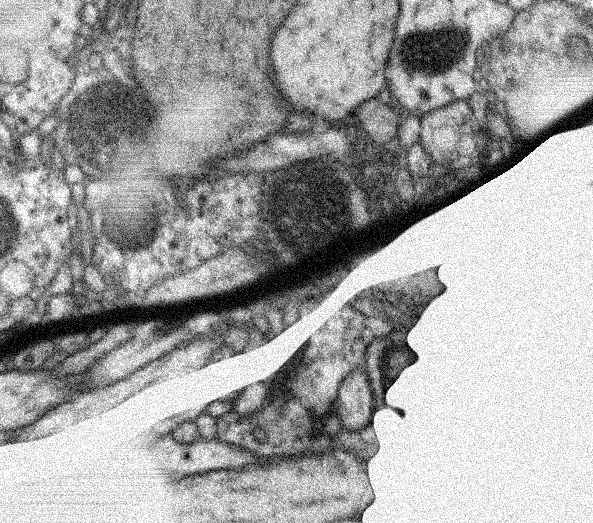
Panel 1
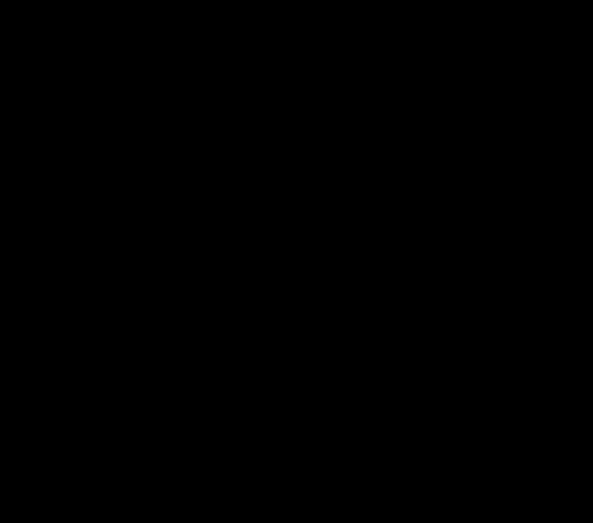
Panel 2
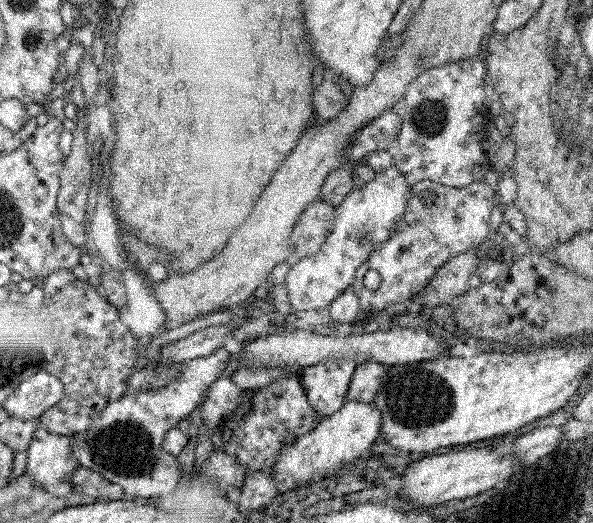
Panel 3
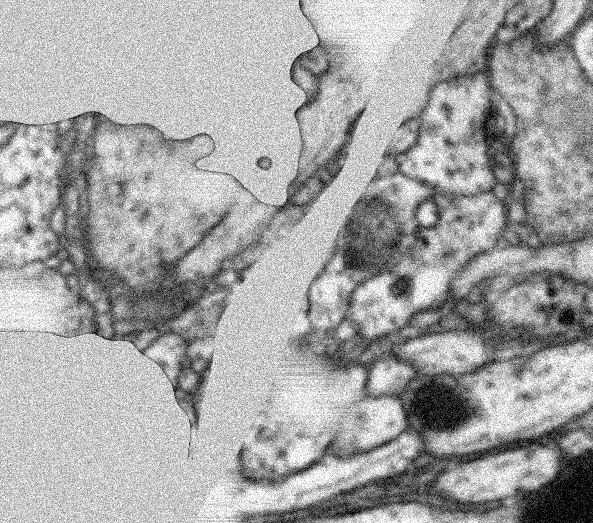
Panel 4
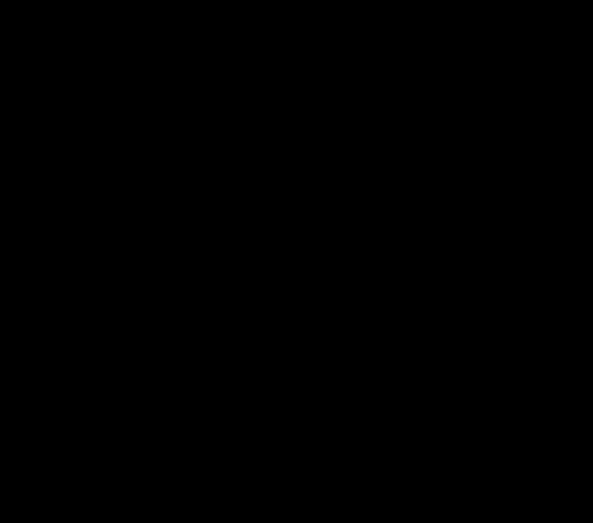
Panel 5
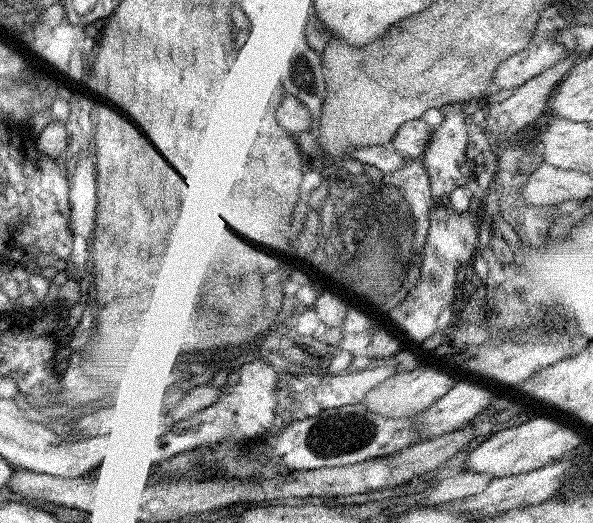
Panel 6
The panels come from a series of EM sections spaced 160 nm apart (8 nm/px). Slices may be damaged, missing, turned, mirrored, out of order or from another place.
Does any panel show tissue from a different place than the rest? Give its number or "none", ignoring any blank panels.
none

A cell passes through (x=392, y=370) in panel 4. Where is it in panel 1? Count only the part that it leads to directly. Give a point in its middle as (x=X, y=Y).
(x=355, y=403)

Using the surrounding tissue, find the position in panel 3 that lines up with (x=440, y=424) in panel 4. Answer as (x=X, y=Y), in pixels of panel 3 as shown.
(x=425, y=416)

